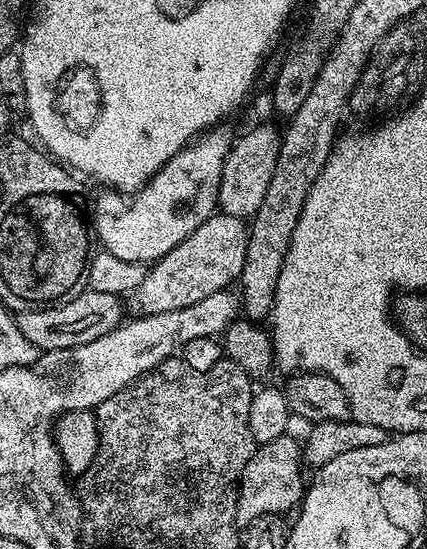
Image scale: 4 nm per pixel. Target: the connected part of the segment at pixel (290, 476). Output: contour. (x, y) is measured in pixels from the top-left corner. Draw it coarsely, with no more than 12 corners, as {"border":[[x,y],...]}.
{"border":[[258,445],[238,482],[248,527],[303,500],[303,446]]}

